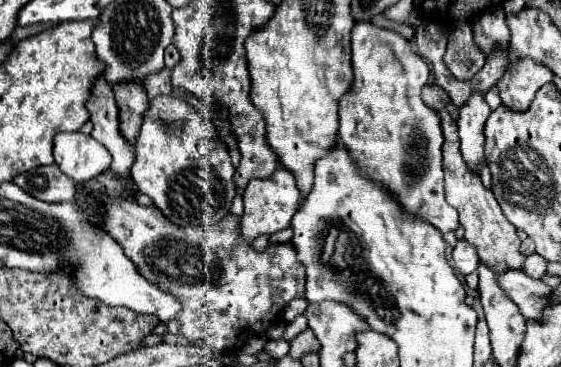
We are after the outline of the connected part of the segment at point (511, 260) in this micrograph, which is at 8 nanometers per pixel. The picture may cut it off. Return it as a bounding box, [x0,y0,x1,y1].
[422,87,526,273]

